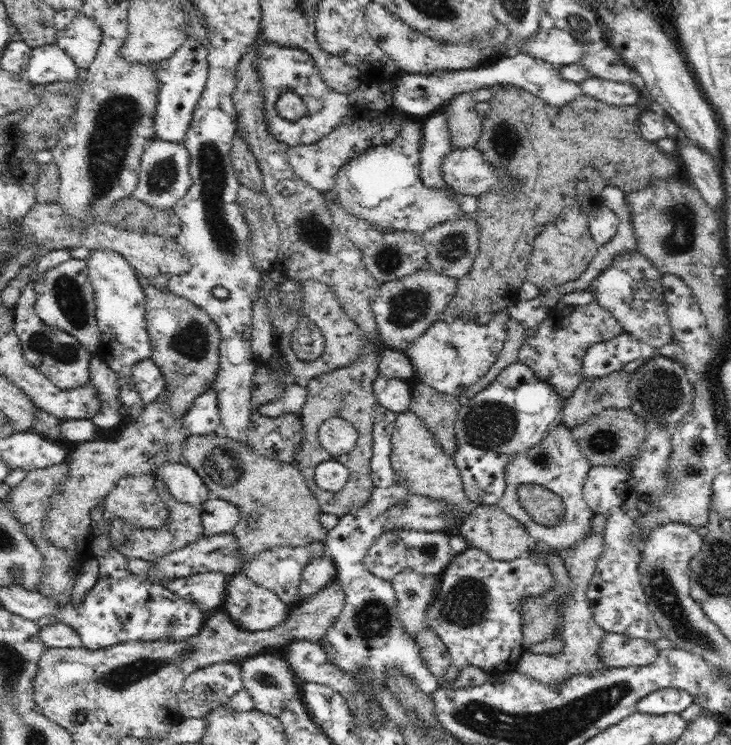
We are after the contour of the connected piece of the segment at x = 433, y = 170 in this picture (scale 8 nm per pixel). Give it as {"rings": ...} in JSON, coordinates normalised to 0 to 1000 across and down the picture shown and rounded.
{"rings":[[[609,149],[601,150],[592,157],[584,156],[583,161],[577,168],[577,195],[573,207],[575,226],[573,235],[577,247],[581,247],[585,252],[592,252],[594,255],[602,255],[611,250],[610,243],[605,239],[602,234],[602,224],[606,219],[607,211],[621,201],[618,197],[618,189],[616,189],[614,174],[610,164]]]}

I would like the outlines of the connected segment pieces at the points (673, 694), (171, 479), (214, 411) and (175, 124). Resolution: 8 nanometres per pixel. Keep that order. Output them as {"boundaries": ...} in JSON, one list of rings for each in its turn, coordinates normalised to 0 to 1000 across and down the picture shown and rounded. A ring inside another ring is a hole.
{"boundaries":[[[[914,922],[889,929],[871,942],[876,958],[910,960],[930,957],[949,944],[949,934],[929,923]]],[[[254,620],[219,623],[216,639],[244,672],[274,681],[289,667],[276,642]]],[[[282,521],[250,557],[250,579],[257,584],[290,584],[301,580],[298,534],[291,521]]],[[[257,50],[233,78],[208,87],[218,110],[215,141],[209,156],[213,185],[237,192],[250,191],[267,142],[283,109],[283,66],[271,51]]]]}

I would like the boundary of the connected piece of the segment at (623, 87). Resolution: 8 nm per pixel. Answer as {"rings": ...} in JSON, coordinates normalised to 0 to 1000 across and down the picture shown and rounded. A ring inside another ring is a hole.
{"rings":[[[807,101],[792,114],[799,128],[804,126],[844,145],[869,141],[877,130],[865,110],[851,111]]]}

